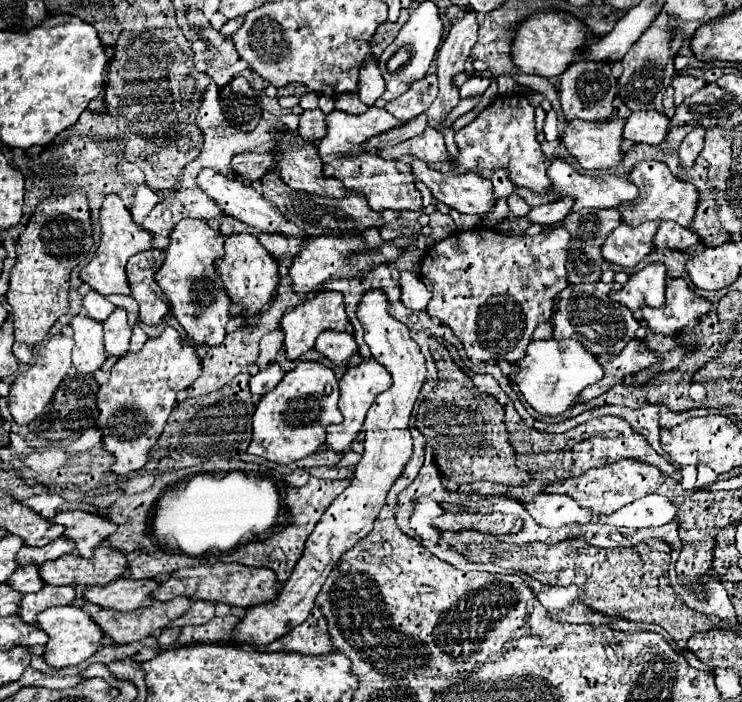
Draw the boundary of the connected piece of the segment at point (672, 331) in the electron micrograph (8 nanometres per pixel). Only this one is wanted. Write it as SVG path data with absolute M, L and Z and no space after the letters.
M669 278L665 288L665 304L661 308L641 306L643 322L651 332L675 336L689 322L705 316L711 310L707 298L697 296L683 278Z

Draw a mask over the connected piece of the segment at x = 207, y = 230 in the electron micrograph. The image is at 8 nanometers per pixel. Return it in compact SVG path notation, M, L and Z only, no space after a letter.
M181 220L181 224L173 228L169 236L169 246L163 250L165 260L155 272L155 282L165 292L173 316L195 344L219 346L227 334L225 326L231 318L231 300L227 298L215 266L215 260L223 256L223 240L225 236L211 228L207 220Z

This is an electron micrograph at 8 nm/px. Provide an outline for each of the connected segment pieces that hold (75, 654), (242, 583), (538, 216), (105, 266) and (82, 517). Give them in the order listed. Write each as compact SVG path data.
M61 606L61 608L49 608L37 616L37 624L41 630L47 632L49 642L45 646L45 660L53 668L65 668L65 666L75 666L93 656L103 640L101 628L91 620L91 614L77 608L77 606Z
M211 564L211 566L193 566L193 568L181 568L171 574L167 582L161 584L159 590L153 592L155 600L173 600L177 596L187 596L193 600L209 600L209 602L223 602L231 606L255 606L261 602L275 600L277 590L277 574L271 568L251 568L241 564Z
M565 198L565 200L557 200L557 202L551 202L551 204L543 204L543 206L535 206L527 218L535 224L541 224L541 226L549 226L549 224L557 224L561 222L567 214L569 214L569 208L571 208L571 200Z
M117 194L105 196L103 206L99 210L99 226L101 226L101 244L99 244L95 256L91 258L91 262L79 272L79 276L85 284L89 284L93 290L97 290L103 296L107 296L107 294L131 294L127 278L125 278L125 264L133 254L149 250L153 236L151 236L151 232L145 232L131 218L131 212L125 208L125 204L121 202L121 198Z
M83 510L59 512L51 522L65 526L65 536L75 540L79 554L85 558L89 558L93 548L103 544L111 536L111 532L117 530L117 524L113 524L111 520Z

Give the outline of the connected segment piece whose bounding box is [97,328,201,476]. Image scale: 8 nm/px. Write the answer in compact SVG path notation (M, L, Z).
M165 328L161 336L149 338L139 352L127 352L117 360L109 382L101 386L97 398L97 428L103 434L105 450L115 456L115 474L125 476L145 466L149 450L155 446L175 406L177 392L189 388L199 374L201 360L195 346L187 344L175 328Z

